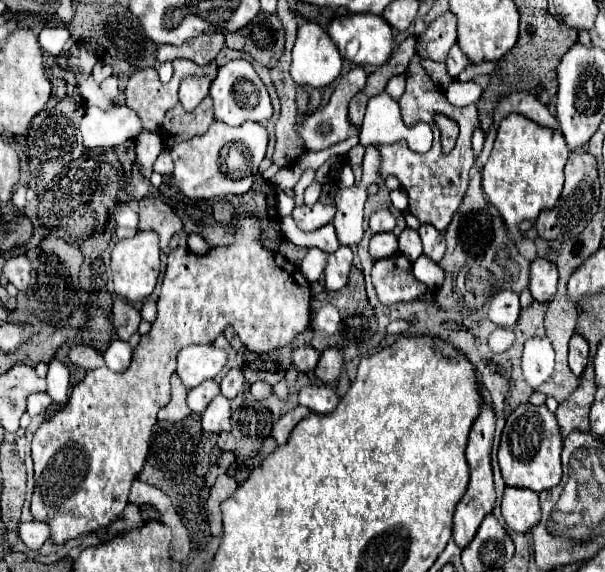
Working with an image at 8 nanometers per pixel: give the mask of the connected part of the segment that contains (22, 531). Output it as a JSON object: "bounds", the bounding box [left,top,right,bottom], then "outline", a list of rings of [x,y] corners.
{"bounds":[19,520,49,550],"outline":[[[25,520],[19,524],[19,536],[31,550],[39,550],[49,538],[49,524],[41,520]]]}

